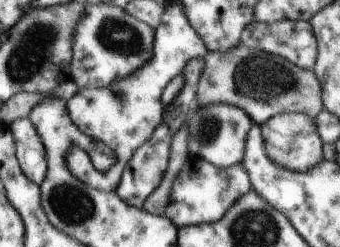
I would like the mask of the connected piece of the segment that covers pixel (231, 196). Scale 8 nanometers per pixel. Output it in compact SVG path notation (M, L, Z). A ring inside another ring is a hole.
M190 156L174 181L165 216L176 228L220 220L224 213L243 195L252 189L251 180L242 163L217 168L212 163Z

